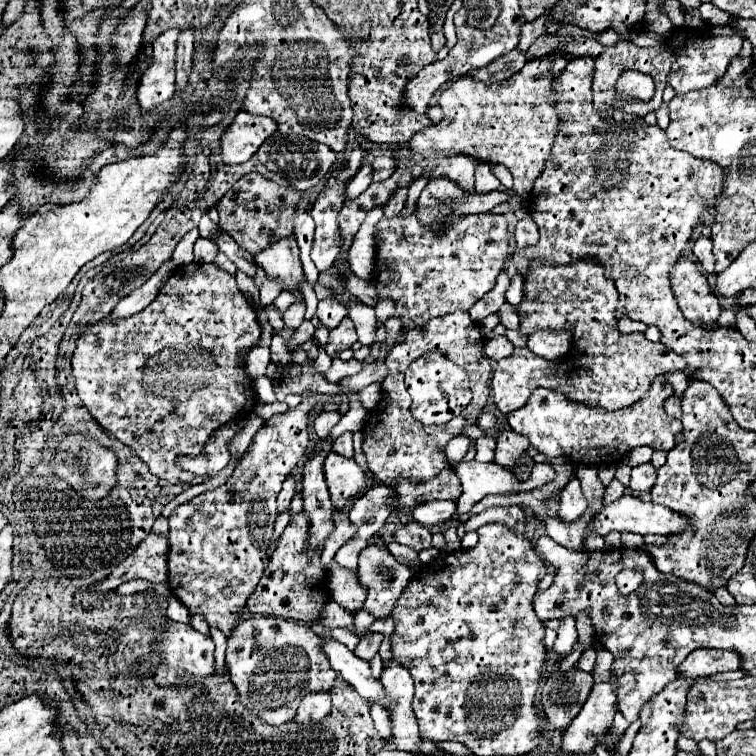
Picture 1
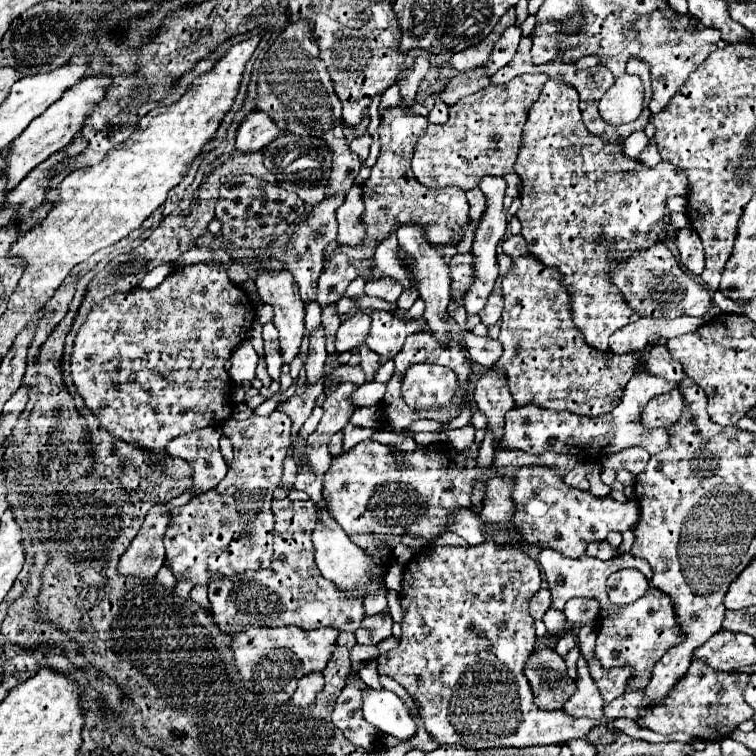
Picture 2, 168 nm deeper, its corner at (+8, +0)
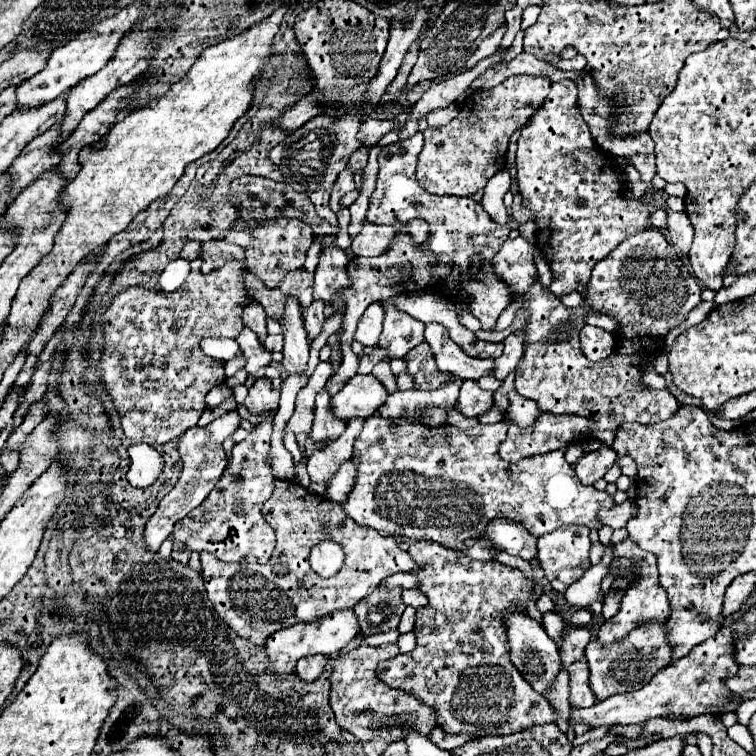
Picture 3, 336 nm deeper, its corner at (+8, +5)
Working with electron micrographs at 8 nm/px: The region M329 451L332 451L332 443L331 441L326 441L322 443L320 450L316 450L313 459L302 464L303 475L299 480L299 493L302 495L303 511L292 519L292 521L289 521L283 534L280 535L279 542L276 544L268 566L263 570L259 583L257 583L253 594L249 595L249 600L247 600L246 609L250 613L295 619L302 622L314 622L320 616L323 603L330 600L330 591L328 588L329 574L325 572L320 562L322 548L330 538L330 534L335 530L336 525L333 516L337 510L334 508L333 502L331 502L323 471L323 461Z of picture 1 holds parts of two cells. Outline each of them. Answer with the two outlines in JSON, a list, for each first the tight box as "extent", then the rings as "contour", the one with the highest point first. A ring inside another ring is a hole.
[{"extent":[299,441,337,550],"contour":[[[326,441],[320,450],[316,450],[313,459],[302,464],[299,493],[302,495],[303,511],[309,518],[306,550],[322,549],[335,530],[333,516],[337,510],[331,502],[323,471],[323,461],[329,451],[332,451],[332,443]]]},{"extent":[246,511,330,622],"contour":[[[301,511],[289,521],[278,539],[273,555],[265,567],[253,594],[249,595],[246,609],[250,613],[314,622],[320,616],[323,603],[330,600],[329,574],[320,562],[322,549],[306,550],[309,518]]]}]

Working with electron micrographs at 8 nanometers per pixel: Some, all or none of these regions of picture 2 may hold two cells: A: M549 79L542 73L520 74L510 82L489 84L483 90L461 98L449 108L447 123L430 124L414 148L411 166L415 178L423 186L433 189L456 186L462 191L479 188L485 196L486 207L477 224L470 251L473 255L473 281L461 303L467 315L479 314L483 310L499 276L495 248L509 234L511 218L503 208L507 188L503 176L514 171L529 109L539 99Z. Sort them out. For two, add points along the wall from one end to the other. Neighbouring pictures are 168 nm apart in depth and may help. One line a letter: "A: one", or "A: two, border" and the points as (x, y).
A: two, border (502, 177), (486, 175), (478, 183), (478, 187)

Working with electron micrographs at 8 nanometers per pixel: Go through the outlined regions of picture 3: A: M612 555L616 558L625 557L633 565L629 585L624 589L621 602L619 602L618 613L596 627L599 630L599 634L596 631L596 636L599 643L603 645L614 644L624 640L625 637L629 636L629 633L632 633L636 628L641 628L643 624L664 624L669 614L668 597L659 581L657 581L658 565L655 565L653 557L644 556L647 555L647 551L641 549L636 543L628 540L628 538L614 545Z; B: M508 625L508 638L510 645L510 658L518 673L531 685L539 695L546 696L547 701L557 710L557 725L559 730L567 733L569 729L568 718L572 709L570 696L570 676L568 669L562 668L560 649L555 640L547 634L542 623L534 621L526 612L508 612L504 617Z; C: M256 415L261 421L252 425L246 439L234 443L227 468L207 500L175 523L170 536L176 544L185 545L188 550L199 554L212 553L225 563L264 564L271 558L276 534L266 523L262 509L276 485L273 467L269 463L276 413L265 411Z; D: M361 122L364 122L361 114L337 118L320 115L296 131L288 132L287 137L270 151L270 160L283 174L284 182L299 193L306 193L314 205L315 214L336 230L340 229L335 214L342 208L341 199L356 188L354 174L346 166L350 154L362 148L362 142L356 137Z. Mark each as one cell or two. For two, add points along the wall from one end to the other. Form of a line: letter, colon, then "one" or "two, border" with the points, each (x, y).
A: one
B: two, border (562, 668), (552, 682), (547, 696)
C: one
D: two, border (345, 167), (334, 180), (328, 196), (328, 206), (335, 213)

